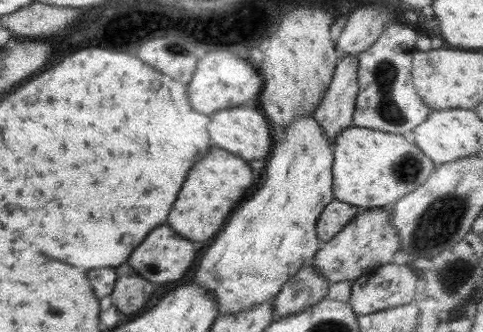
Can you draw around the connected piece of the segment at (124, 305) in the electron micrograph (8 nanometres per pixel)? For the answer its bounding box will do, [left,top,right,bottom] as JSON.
[112,265,157,315]

